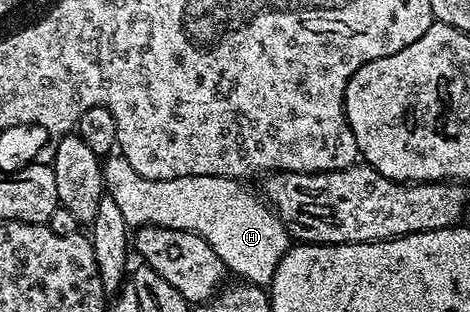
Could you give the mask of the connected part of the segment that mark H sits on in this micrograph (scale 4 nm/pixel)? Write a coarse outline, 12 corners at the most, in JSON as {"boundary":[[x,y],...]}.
{"boundary":[[102,161],[128,226],[195,232],[270,285],[289,228],[230,176],[150,180]]}

